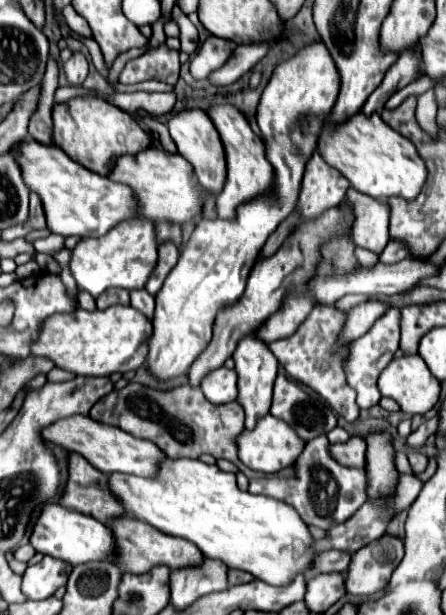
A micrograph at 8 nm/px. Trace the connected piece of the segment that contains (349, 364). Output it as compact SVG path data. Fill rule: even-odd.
M390 306L386 314L382 314L382 318L378 318L362 338L350 342L350 346L346 348L342 362L346 382L348 386L352 386L352 390L356 390L356 402L362 410L368 410L380 402L382 396L376 388L376 378L384 370L384 366L394 358L398 346L400 346L400 308Z

